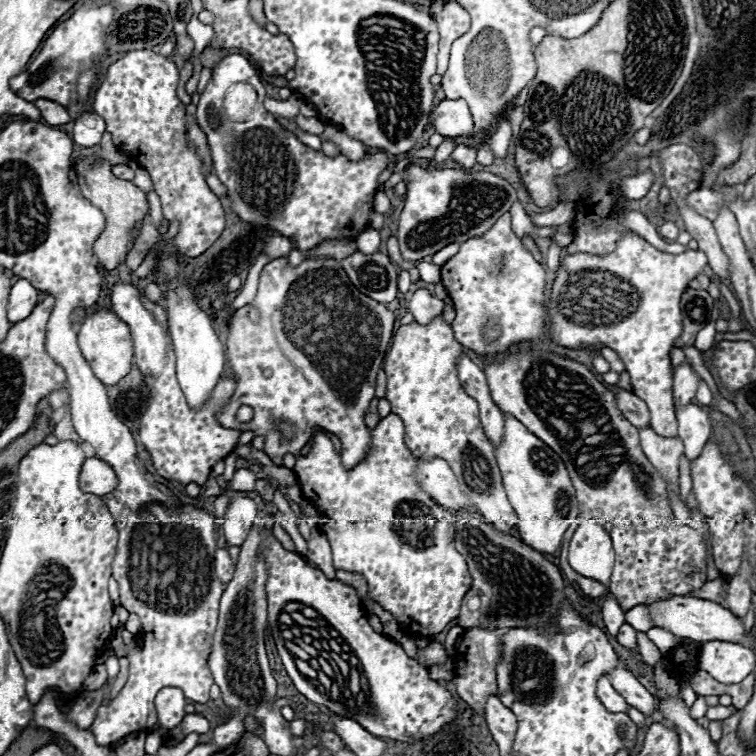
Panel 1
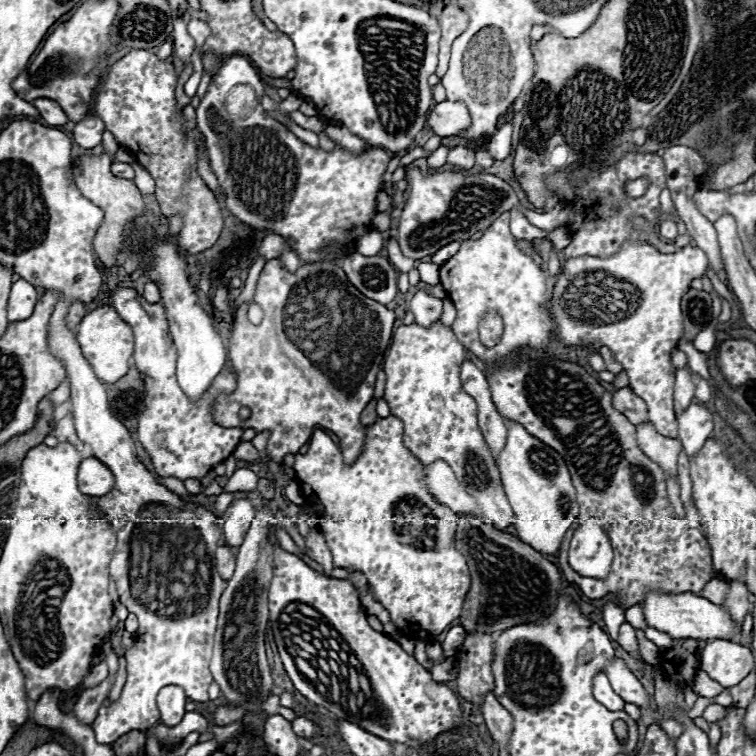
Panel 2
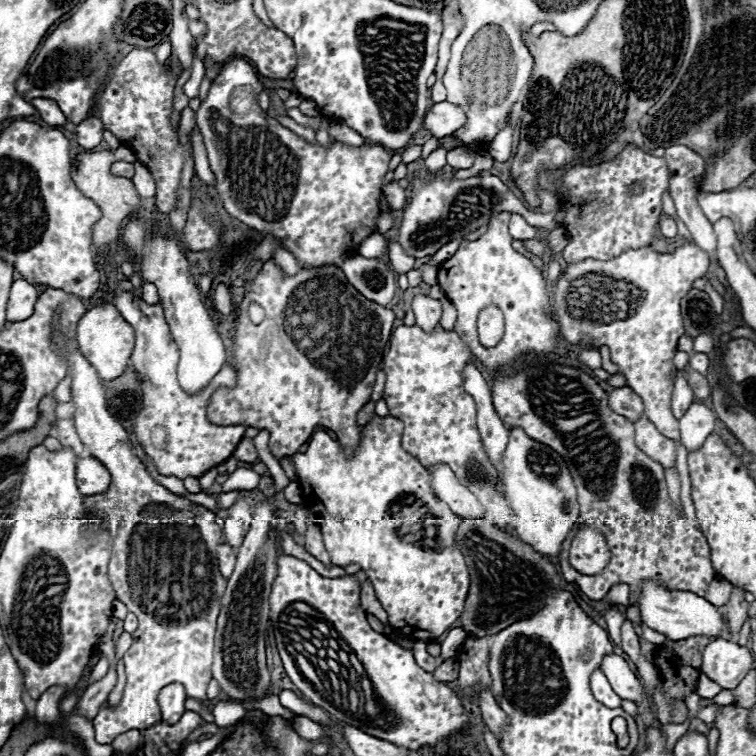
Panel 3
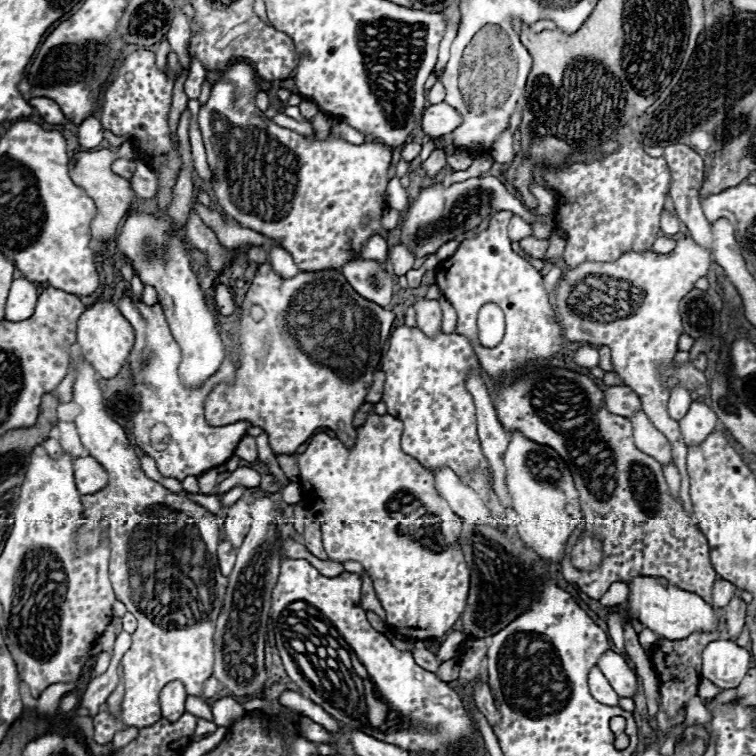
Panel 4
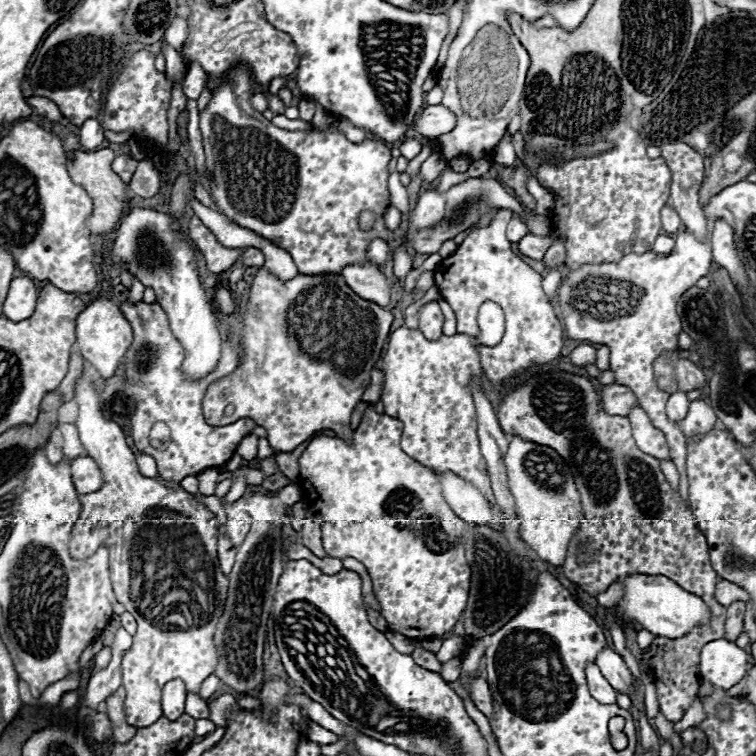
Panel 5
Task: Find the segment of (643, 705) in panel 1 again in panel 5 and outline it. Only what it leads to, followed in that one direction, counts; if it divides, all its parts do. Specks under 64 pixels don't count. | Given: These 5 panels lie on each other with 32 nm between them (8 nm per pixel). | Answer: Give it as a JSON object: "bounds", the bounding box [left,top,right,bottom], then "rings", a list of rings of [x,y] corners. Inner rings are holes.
{"bounds":[596,648,634,696],"rings":[[[604,648],[596,658],[596,666],[602,670],[604,678],[610,682],[610,686],[616,692],[632,696],[632,692],[634,692],[634,676],[628,670],[628,666],[624,664],[624,658],[620,654],[616,654],[610,648]]]}

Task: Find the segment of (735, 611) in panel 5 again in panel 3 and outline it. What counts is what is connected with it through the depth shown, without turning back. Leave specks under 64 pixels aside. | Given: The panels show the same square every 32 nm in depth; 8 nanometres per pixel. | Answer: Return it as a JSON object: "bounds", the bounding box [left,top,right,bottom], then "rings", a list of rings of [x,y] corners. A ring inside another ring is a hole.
{"bounds":[722,586,750,634],"rings":[[[734,586],[734,588],[732,588],[732,594],[730,594],[730,598],[728,598],[728,602],[722,606],[722,610],[724,610],[726,616],[728,616],[732,634],[738,634],[740,628],[742,628],[742,624],[744,624],[744,620],[746,620],[746,612],[748,612],[748,606],[750,606],[750,604],[746,602],[744,594],[746,594],[744,588]]]}

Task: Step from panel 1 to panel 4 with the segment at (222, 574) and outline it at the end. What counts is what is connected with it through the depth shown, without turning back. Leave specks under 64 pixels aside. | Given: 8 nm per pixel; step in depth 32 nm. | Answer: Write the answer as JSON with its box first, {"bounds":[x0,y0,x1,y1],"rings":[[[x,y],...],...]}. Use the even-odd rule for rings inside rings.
{"bounds":[218,540,236,576],"rings":[[[222,540],[220,546],[218,546],[218,564],[220,564],[220,570],[224,576],[230,576],[232,568],[234,568],[234,560],[236,560],[236,548]]]}

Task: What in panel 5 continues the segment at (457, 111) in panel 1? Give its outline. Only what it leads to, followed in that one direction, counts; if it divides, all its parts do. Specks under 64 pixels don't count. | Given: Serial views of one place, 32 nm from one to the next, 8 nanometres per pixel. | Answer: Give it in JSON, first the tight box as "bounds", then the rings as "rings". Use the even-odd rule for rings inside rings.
{"bounds":[414,104,456,138],"rings":[[[442,104],[426,106],[418,120],[414,122],[414,130],[418,130],[426,138],[436,138],[440,134],[450,132],[456,126],[456,114]]]}

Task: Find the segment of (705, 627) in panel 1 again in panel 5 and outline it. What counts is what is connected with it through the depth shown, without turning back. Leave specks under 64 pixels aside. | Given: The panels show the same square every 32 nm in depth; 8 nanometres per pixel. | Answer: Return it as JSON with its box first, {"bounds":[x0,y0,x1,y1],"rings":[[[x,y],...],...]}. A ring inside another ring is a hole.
{"bounds":[614,574,712,640],"rings":[[[636,574],[636,576],[620,578],[618,582],[622,582],[626,586],[626,594],[614,606],[614,612],[622,620],[622,624],[626,624],[626,626],[638,624],[656,636],[674,640],[674,638],[686,636],[696,626],[710,624],[710,618],[712,618],[710,608],[696,594],[682,590],[680,586],[676,586],[672,580],[668,580],[664,576]]]}

